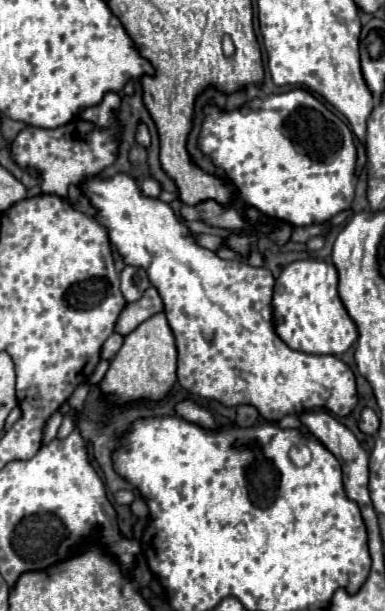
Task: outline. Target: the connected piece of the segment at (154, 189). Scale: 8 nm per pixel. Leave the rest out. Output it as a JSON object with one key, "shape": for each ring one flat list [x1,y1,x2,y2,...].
{"shape":[[147,177,143,183,141,183,141,191,147,195,147,197,157,197,161,193,161,183,153,177]]}

